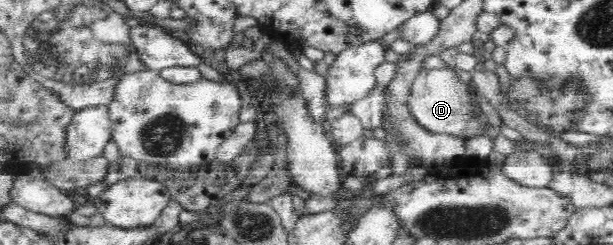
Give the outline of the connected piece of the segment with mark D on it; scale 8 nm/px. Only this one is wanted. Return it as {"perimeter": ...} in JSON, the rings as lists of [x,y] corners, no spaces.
{"perimeter":[[[452,68],[422,70],[410,90],[408,107],[416,121],[433,134],[448,134],[465,140],[474,137],[488,125],[483,115],[481,120],[470,121],[471,96],[468,86],[455,75]]]}

